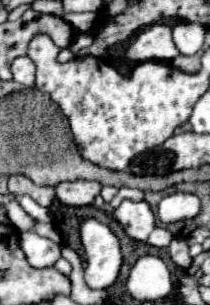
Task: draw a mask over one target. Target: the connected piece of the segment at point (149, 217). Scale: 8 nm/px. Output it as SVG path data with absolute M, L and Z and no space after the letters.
M124 200L116 210L114 218L120 222L120 226L126 230L126 234L134 240L146 242L150 232L156 226L156 218L152 214L152 208L146 200L134 202L134 200Z

